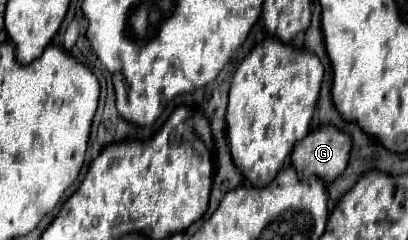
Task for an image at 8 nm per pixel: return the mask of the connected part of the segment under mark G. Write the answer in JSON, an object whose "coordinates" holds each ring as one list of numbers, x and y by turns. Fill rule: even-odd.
{"coordinates":[[319,128,309,132,309,136,293,148,291,160,301,178,315,174,325,178,325,182,333,182,347,168,349,152,351,136,347,132,337,128]]}

